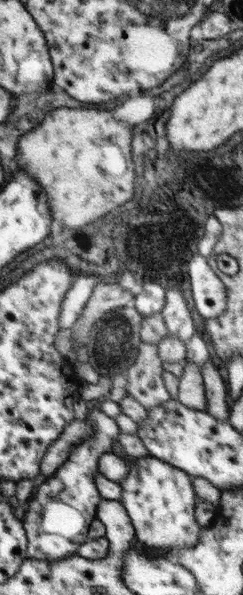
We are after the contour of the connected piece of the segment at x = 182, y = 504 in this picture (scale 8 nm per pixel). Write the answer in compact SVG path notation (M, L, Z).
M150 456L138 457L129 466L126 478L119 484L122 489L119 501L129 513L138 542L157 553L167 550L167 553L176 554L178 550L198 544L201 526L194 515L196 499L192 492L192 478L183 470Z

